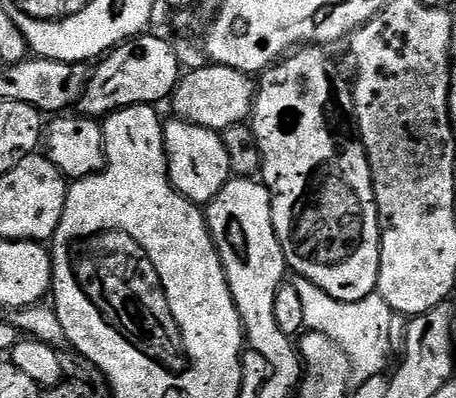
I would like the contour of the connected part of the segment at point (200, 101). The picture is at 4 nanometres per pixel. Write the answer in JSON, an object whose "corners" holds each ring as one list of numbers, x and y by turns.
{"corners":[[211,62,205,65,205,68,185,71,181,75,176,90,170,97,170,105,176,111,173,113,188,124,197,124,218,133,235,124,245,123,251,117,252,103,256,101,257,85,253,77,230,66]]}

